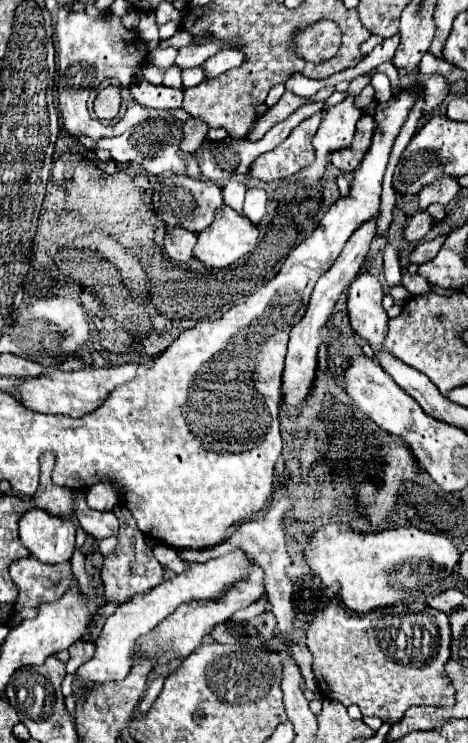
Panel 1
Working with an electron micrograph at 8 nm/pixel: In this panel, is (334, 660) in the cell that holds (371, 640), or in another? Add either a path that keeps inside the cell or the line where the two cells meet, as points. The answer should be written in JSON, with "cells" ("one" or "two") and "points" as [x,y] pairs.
{"cells":"one","points":[[368,650],[350,653]]}

